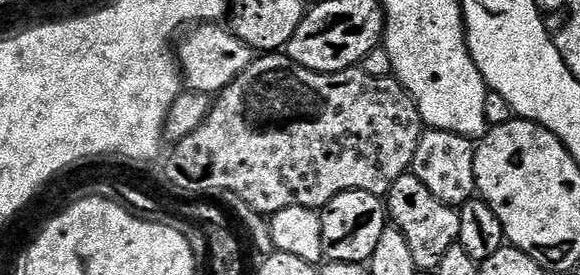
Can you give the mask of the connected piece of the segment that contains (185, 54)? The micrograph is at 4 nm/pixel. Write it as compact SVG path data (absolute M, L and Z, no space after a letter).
M217 22L190 27L180 40L175 48L175 56L179 61L184 87L190 92L222 92L231 82L235 82L235 78L239 78L239 74L243 74L243 70L247 70L247 66L251 66L255 59L253 49L245 45L234 32L230 32L228 27Z

